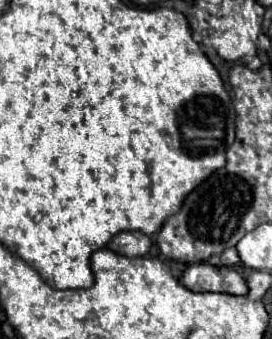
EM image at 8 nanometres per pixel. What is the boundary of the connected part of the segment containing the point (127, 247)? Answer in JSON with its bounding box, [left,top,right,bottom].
[109,232,151,256]

